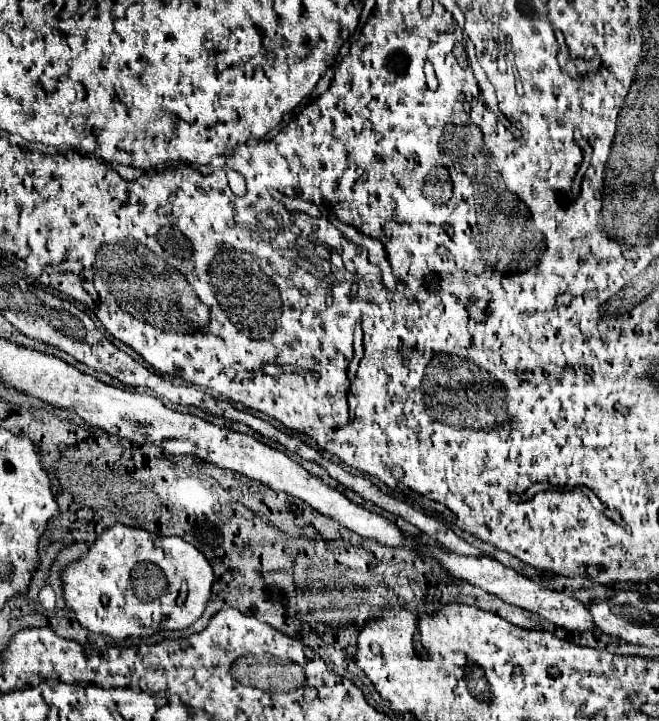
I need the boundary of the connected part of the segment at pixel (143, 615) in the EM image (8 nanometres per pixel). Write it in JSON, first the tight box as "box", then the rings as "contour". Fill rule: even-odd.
{"box":[63,525,215,641],"contour":[[[113,525],[107,529],[89,549],[89,553],[77,563],[69,565],[63,573],[65,601],[71,605],[81,627],[93,633],[107,635],[115,641],[151,637],[161,629],[181,631],[191,627],[205,611],[211,597],[211,585],[215,581],[213,569],[205,555],[181,537],[165,537],[149,533],[137,527]]]}

